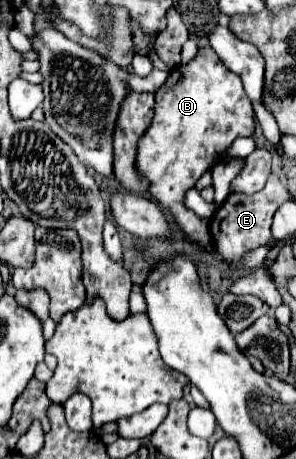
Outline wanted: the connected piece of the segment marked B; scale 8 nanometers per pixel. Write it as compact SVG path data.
M211 47L199 49L197 57L189 61L187 65L179 65L173 69L167 77L167 85L157 89L155 93L155 115L149 125L149 129L143 133L141 141L137 143L137 175L145 177L149 181L149 193L157 199L157 203L171 213L179 229L185 233L185 237L207 251L211 245L211 233L209 223L201 221L191 209L185 209L185 193L195 187L197 179L211 171L217 163L221 163L221 157L227 155L227 149L237 137L253 137L255 133L255 115L251 109L251 101L243 91L239 75L229 71L223 61L217 57L217 53Z

